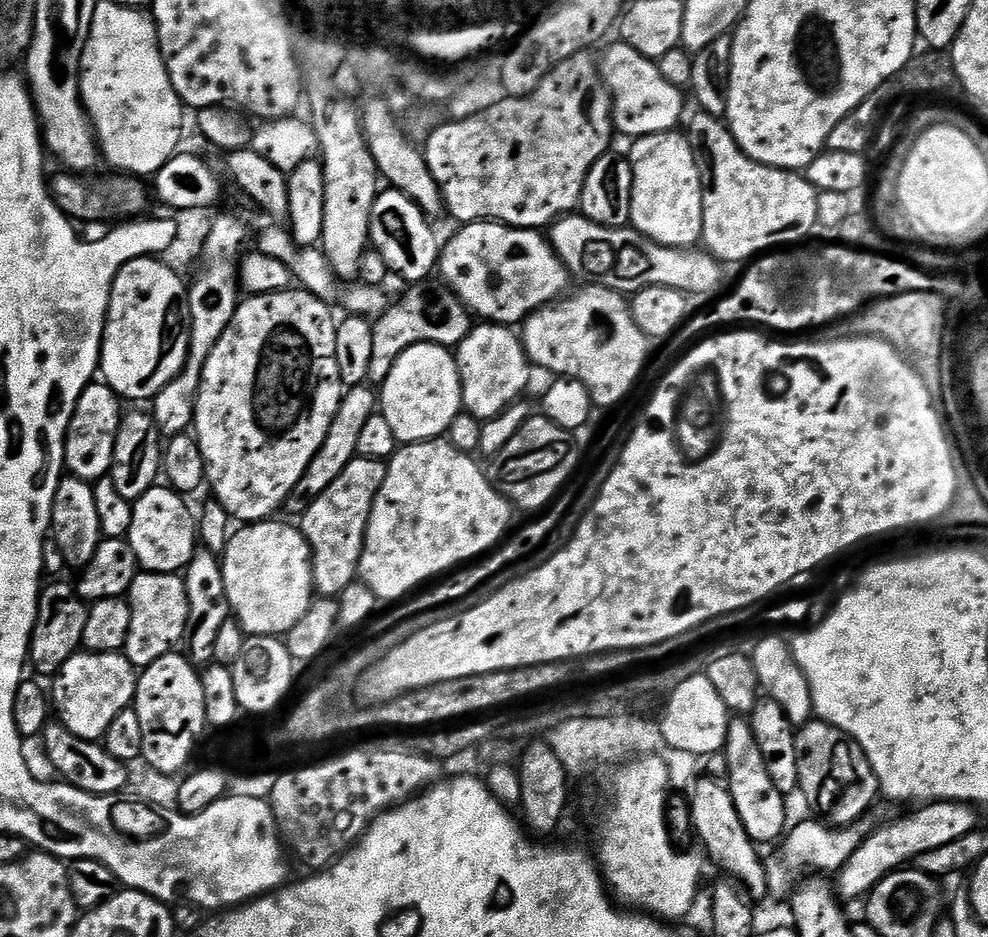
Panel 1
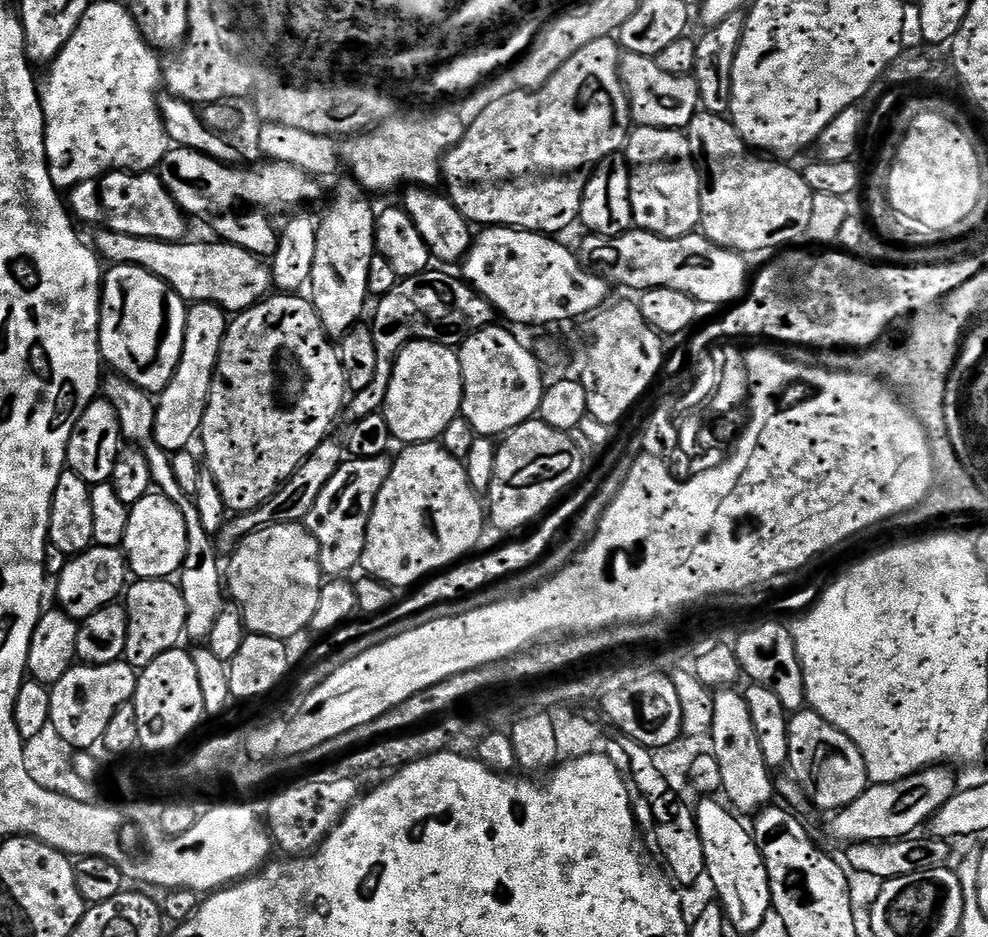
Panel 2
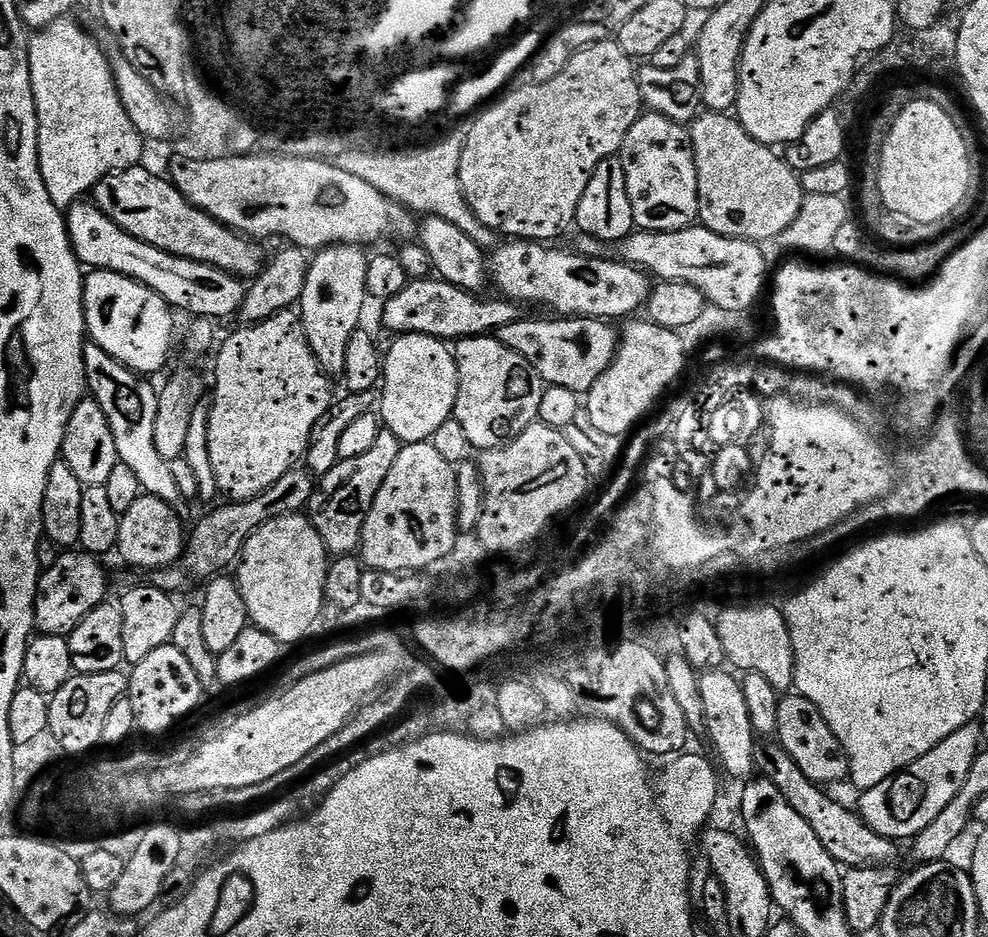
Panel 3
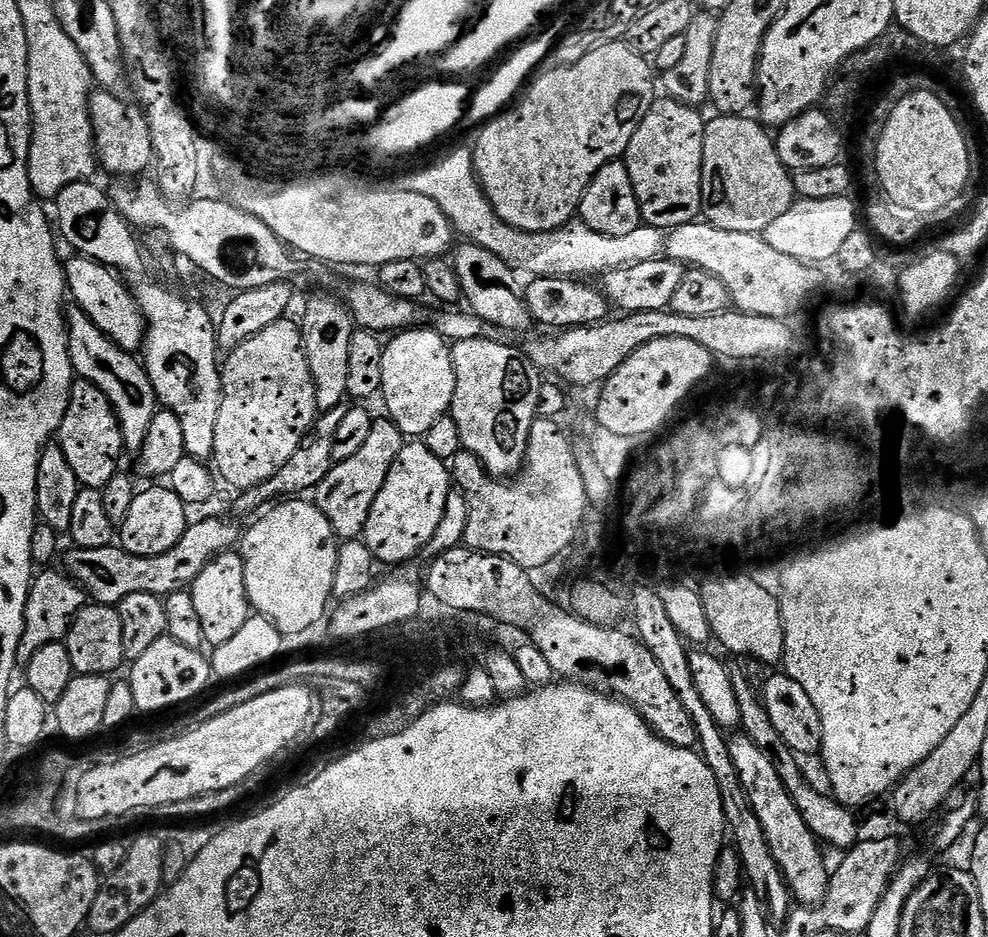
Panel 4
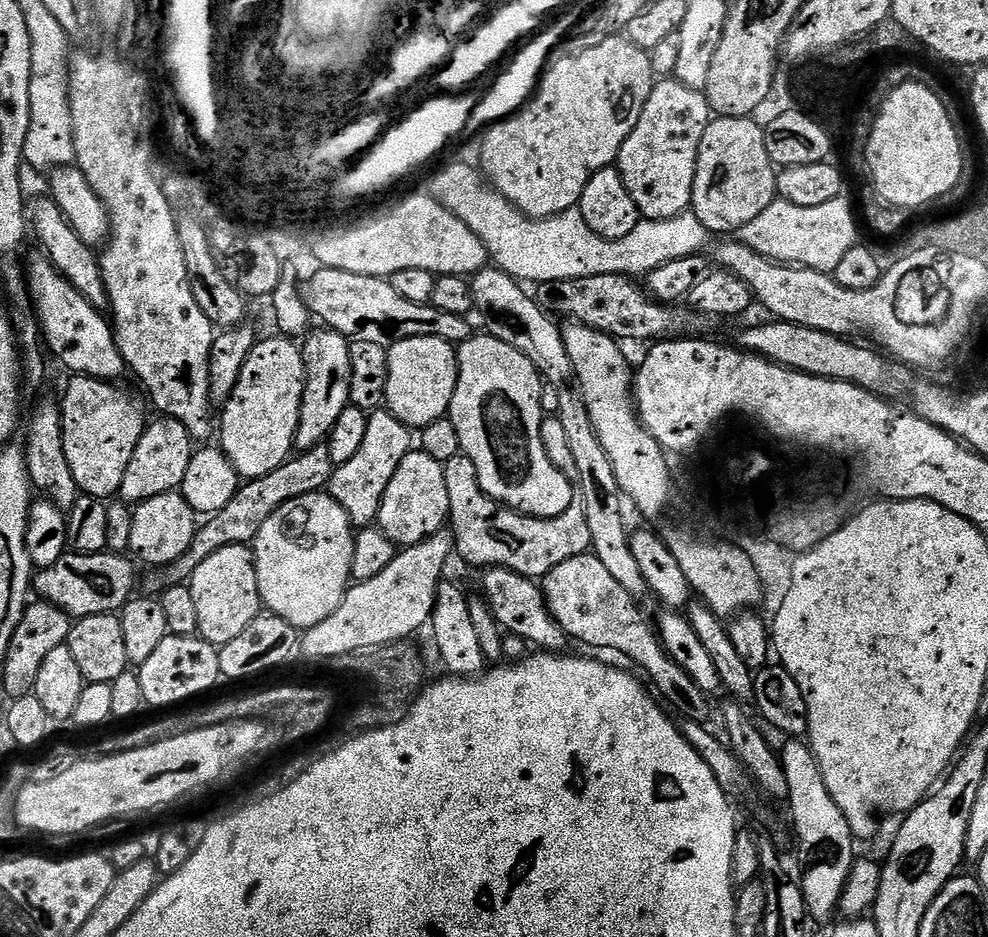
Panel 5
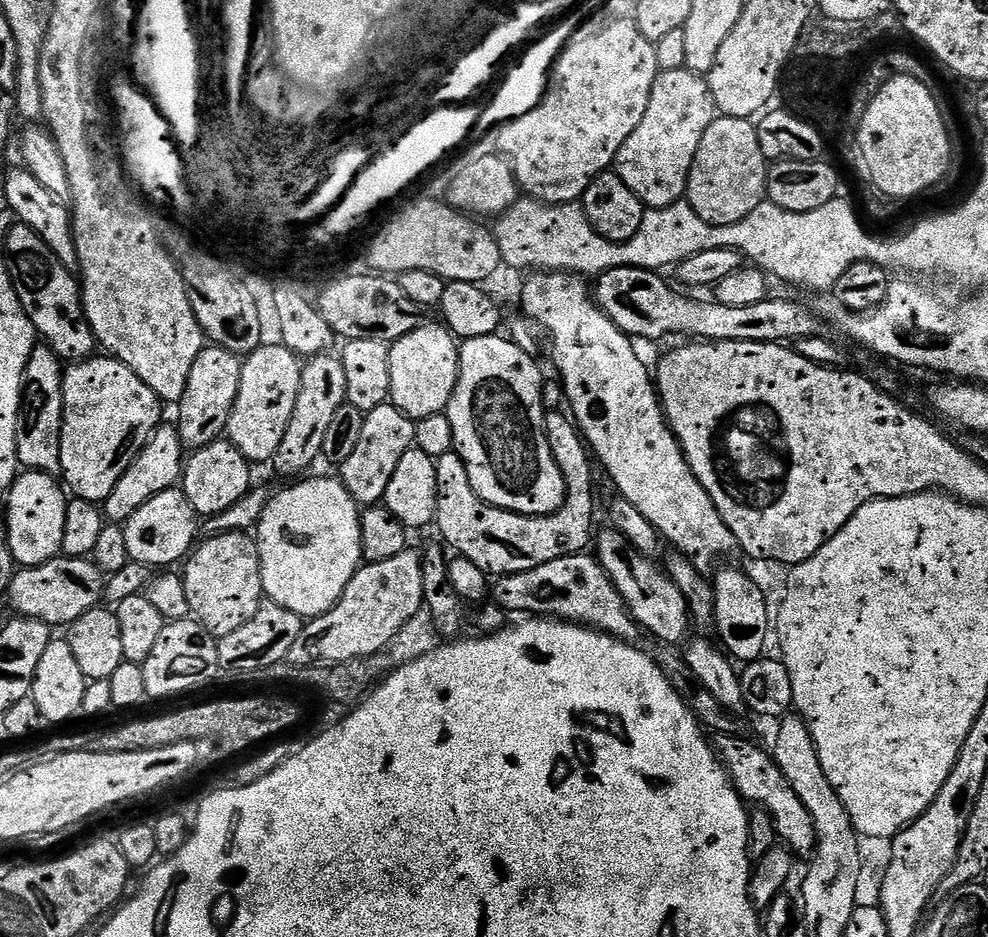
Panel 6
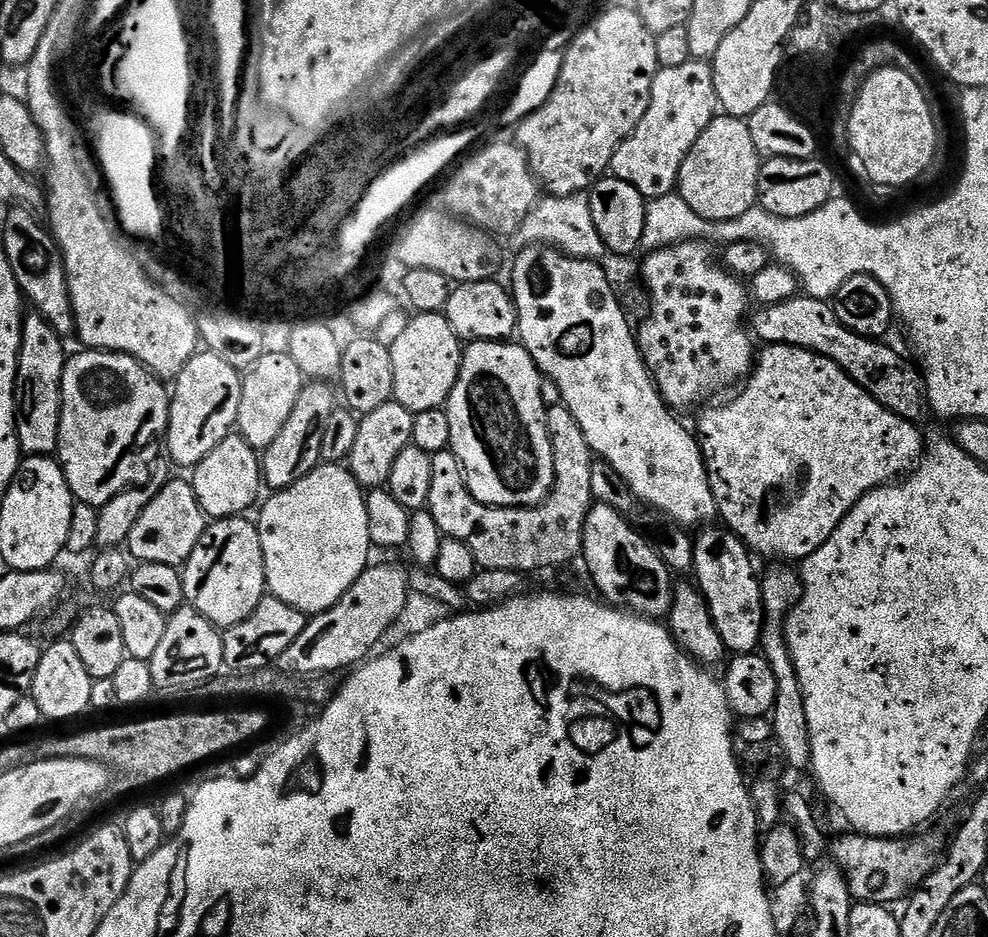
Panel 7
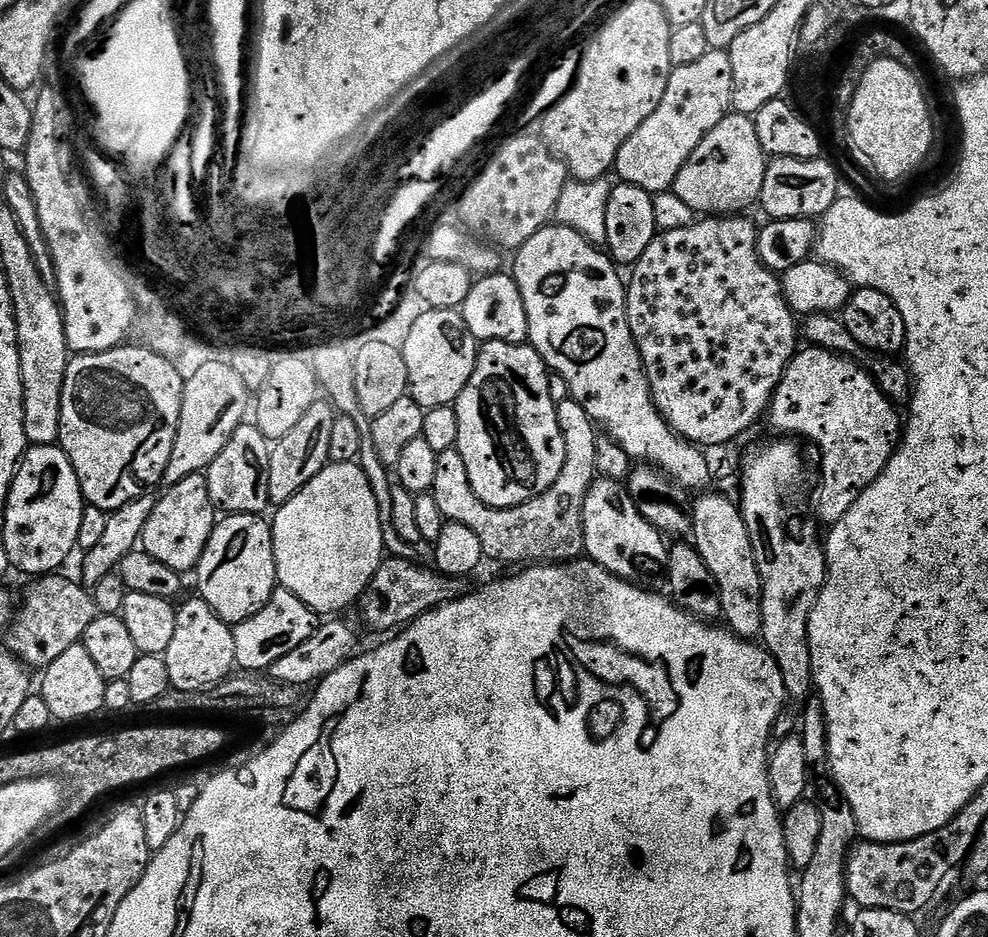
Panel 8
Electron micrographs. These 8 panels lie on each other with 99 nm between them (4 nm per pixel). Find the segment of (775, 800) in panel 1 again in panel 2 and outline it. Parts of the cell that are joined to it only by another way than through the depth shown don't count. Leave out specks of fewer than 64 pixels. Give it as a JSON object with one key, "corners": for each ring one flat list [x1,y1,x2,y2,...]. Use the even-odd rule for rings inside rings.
{"corners":[[720,690,713,695,710,737,710,752,714,757,718,783,724,787,723,799,740,814,755,814,769,807,774,800,774,776,766,766,766,758,762,758,762,750,754,734,754,721,750,718,743,691]]}

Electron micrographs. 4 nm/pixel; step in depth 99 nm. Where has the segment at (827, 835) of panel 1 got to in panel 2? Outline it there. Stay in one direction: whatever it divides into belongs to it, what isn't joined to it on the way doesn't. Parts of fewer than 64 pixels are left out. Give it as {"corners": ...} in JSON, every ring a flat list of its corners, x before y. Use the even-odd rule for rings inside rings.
{"corners":[[939,764,924,768,914,775,896,780,894,783,872,784,854,802,839,809,832,817,831,836,842,842,864,843,900,840,911,837,920,825,924,825,933,814,950,800,958,790,958,783,951,767]]}

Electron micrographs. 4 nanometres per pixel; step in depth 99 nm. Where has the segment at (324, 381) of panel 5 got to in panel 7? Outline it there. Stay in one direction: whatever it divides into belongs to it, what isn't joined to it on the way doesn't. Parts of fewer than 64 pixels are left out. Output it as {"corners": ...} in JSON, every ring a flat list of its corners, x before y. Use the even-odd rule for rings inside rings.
{"corners":[[328,382,305,383,302,394,298,394,298,402,294,402,294,410,290,418,286,418,286,426,270,446,262,452,262,480,269,489,279,490,294,486,306,474,310,474,321,464,322,437,330,422,330,414,338,406,338,396,333,385]]}

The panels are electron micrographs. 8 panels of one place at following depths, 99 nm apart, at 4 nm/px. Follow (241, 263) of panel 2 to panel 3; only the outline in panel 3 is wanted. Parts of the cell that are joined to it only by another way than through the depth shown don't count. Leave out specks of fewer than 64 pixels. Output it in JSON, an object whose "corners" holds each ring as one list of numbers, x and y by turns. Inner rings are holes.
{"corners":[[77,202,67,209,66,223,72,249,81,265,102,272,117,272,134,278,138,283,152,288,164,297,173,309,189,312,189,317,220,322,223,316,236,316,246,291,241,277,231,276,226,270,187,260,169,252,158,250,146,242,136,240,126,230,119,228,101,208,92,202],[88,203,88,204,84,204],[89,264,89,265,88,265]]}

